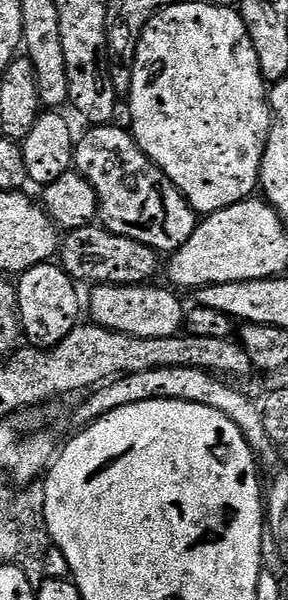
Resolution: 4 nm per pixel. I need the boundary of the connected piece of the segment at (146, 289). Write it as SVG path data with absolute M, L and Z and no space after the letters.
M151 283L94 286L90 290L90 320L103 329L112 329L141 339L165 339L176 336L185 325L185 305L170 293L170 288L154 289L155 287Z

